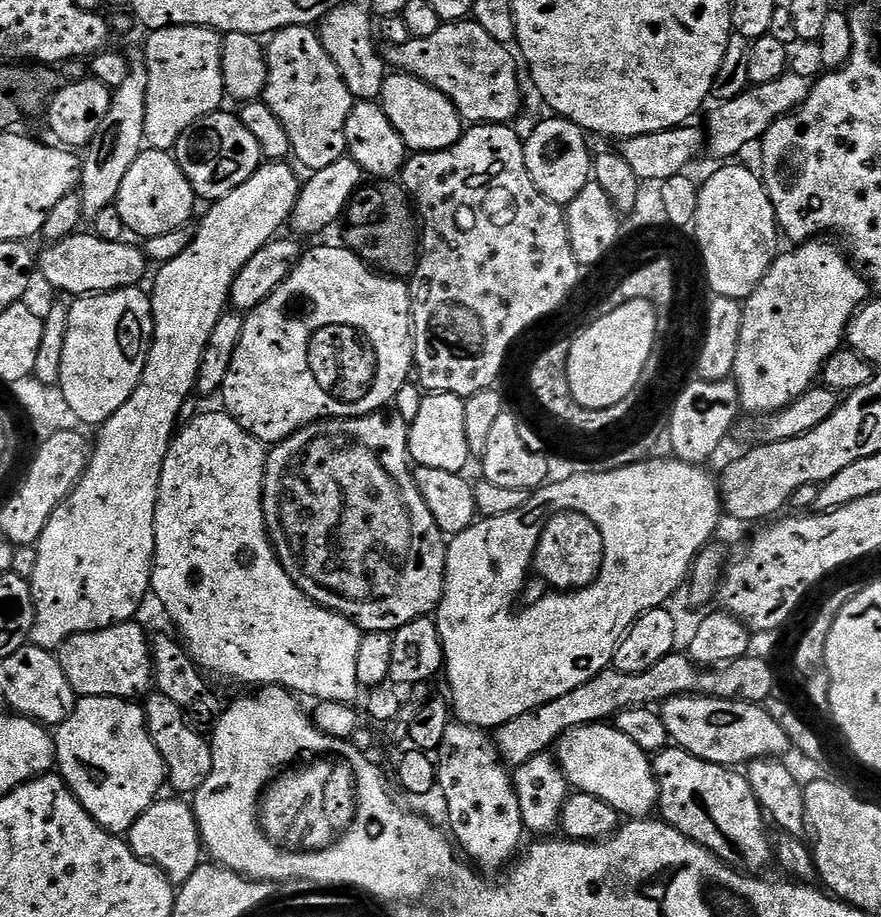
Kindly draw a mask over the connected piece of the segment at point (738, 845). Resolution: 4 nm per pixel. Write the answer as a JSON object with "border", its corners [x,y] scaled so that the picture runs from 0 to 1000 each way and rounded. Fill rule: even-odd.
{"border":[[[759,814],[743,821],[740,843],[745,845],[747,890],[755,899],[765,901],[838,951],[863,953],[872,941],[877,941],[873,900],[843,841],[807,833],[784,824],[778,816]]]}

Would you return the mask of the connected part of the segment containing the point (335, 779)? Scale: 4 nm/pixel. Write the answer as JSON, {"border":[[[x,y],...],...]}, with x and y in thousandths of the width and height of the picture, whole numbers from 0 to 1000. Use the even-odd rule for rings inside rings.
{"border":[[[359,827],[344,835],[331,835],[317,843],[300,860],[293,882],[293,893],[304,915],[327,927],[362,927],[373,925],[400,897],[406,876],[406,851],[390,833],[380,833],[377,827]]]}

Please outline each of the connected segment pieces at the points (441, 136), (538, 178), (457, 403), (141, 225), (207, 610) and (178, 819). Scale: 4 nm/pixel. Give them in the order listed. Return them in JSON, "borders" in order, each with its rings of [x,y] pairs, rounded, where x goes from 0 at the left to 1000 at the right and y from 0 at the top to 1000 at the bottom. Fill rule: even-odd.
{"borders":[[[[449,76],[437,82],[430,112],[438,129],[447,133],[447,142],[456,146],[459,158],[469,167],[506,164],[521,155],[529,143],[528,132],[515,111],[511,111],[506,103],[502,103],[482,87],[476,87],[473,83],[468,83],[463,79]]],[[[639,129],[617,131],[595,153],[597,168],[597,185],[602,185],[602,194],[606,194],[606,203],[624,220],[644,225],[661,212],[661,207],[673,195],[673,167],[667,167],[667,157],[663,141],[652,133]]],[[[493,427],[481,432],[479,443],[474,443],[474,456],[465,460],[463,469],[463,496],[469,507],[487,510],[488,513],[511,513],[526,516],[527,509],[533,503],[531,483],[529,482],[529,447],[527,446],[528,433],[515,430]]],[[[168,161],[160,165],[152,181],[148,181],[143,189],[143,194],[138,194],[138,207],[134,207],[129,226],[134,233],[138,233],[138,242],[149,256],[151,253],[158,260],[167,260],[210,248],[222,222],[222,209],[216,203],[199,169],[194,165],[182,166],[178,161]]],[[[228,448],[199,472],[198,479],[191,485],[191,494],[184,508],[182,529],[179,530],[179,547],[175,561],[175,582],[177,583],[177,599],[173,610],[171,649],[191,666],[193,675],[200,679],[199,688],[218,719],[227,725],[233,734],[245,737],[260,737],[272,746],[291,746],[286,748],[308,748],[326,750],[333,757],[359,759],[360,764],[373,763],[403,769],[410,762],[411,751],[406,745],[406,704],[409,703],[410,687],[400,676],[388,670],[368,663],[356,656],[339,641],[325,626],[313,607],[313,599],[304,588],[304,575],[300,573],[300,503],[302,501],[301,485],[278,469],[278,467],[259,453],[258,448]]],[[[178,870],[173,874],[173,878],[163,884],[152,896],[152,901],[143,909],[145,920],[150,925],[151,931],[158,938],[167,938],[169,942],[188,953],[188,957],[196,966],[203,966],[211,962],[211,957],[216,957],[216,953],[220,953],[220,949],[225,949],[229,941],[229,917],[227,914],[227,902],[222,895],[222,887],[218,884],[217,876],[210,875],[208,871],[195,870],[200,872],[186,872],[187,870]]]]}

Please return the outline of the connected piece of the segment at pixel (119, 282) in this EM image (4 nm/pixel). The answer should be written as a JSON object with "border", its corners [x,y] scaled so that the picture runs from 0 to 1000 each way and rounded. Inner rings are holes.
{"border":[[[103,255],[76,257],[56,265],[54,272],[43,279],[43,297],[59,314],[78,318],[78,324],[90,325],[110,318],[133,318],[135,314],[153,314],[163,301],[166,280],[162,269],[141,262],[120,264]]]}

